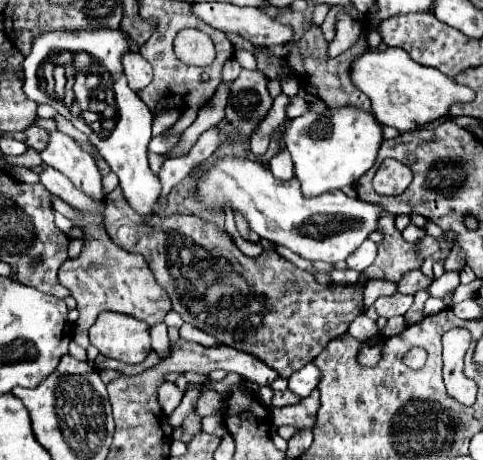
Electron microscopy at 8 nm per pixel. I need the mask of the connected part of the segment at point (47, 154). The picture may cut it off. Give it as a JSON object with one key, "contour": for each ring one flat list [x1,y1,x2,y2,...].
{"contour":[[58,130,48,132,48,144,46,150,40,152,40,158,44,164,56,168,66,178,74,182,80,190,86,190,92,198,102,200,102,184,100,184,100,172,96,168,96,160,84,152,78,142]]}

